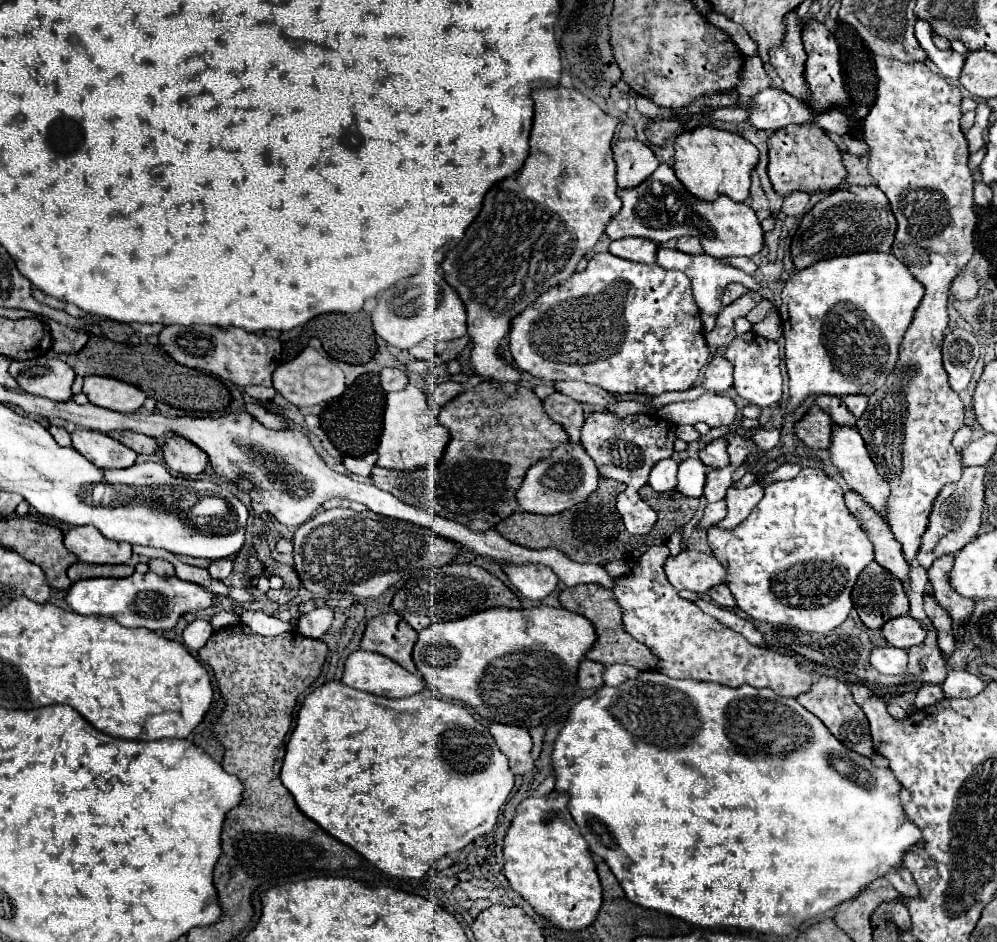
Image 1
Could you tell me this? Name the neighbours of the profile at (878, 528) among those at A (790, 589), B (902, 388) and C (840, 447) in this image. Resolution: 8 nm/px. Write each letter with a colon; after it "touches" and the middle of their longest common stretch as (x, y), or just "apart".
A: touches (859, 525)
B: touches (897, 541)
C: touches (867, 502)

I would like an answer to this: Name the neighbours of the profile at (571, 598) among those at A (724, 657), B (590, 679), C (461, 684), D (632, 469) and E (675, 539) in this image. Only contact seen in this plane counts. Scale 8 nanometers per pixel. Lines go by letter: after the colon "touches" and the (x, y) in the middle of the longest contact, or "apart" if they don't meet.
A: touches (629, 633)
B: touches (594, 661)
C: touches (588, 622)
D: apart
E: apart

